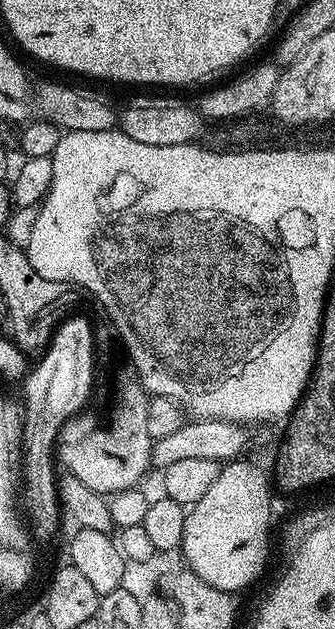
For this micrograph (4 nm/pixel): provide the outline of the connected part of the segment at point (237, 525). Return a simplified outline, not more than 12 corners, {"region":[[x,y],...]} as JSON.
{"region":[[221,466],[189,506],[189,572],[237,594],[270,553],[270,485]]}

